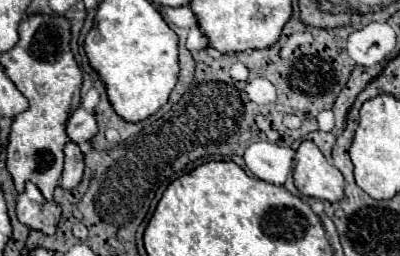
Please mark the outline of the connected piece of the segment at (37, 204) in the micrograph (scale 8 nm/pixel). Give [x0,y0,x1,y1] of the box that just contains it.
[17,182,61,234]

